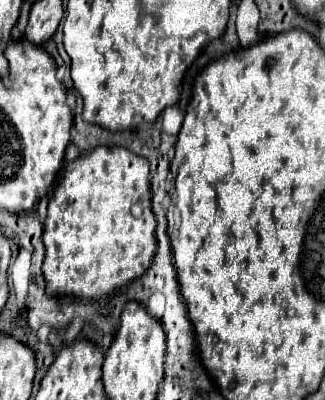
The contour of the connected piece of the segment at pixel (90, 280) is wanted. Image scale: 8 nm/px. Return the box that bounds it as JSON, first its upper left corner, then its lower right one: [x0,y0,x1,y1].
[43,146,155,300]

